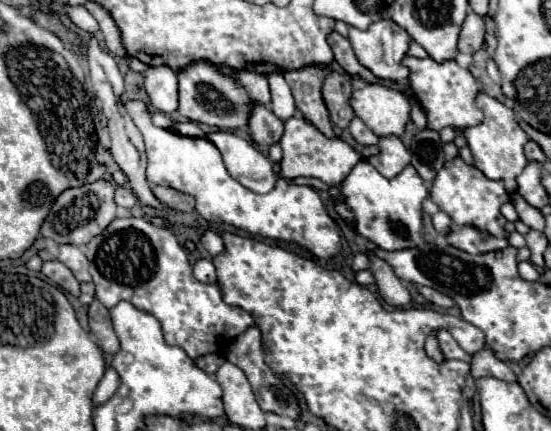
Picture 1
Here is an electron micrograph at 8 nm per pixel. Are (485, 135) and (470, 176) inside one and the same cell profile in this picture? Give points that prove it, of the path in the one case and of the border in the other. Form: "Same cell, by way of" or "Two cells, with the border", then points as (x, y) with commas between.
Two cells, with the border (474, 165), (487, 178), (501, 180), (507, 192), (510, 193)

